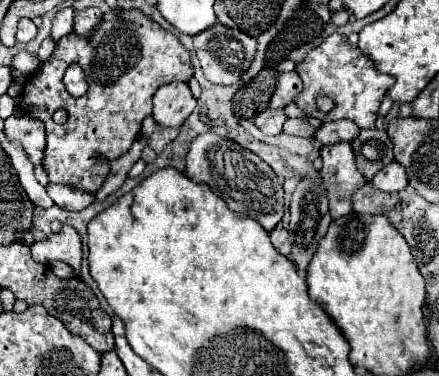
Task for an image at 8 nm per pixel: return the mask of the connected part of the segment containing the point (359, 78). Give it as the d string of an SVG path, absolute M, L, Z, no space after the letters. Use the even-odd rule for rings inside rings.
M340 33L330 35L322 45L312 49L306 59L298 65L298 73L304 81L304 91L296 97L296 105L322 121L336 121L336 119L350 119L360 129L374 129L376 113L380 107L382 97L386 95L388 87L394 85L394 77L382 75L374 69L374 63L348 45L348 39ZM326 95L334 101L334 109L330 113L322 113L316 107L316 97Z

